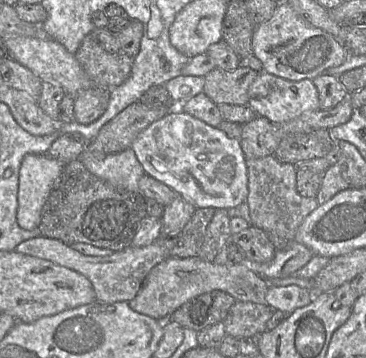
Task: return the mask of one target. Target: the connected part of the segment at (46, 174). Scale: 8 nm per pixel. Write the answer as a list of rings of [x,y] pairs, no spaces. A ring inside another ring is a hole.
[[[47,154],[26,155],[19,170],[16,220],[24,230],[40,224],[43,206],[64,165]]]

